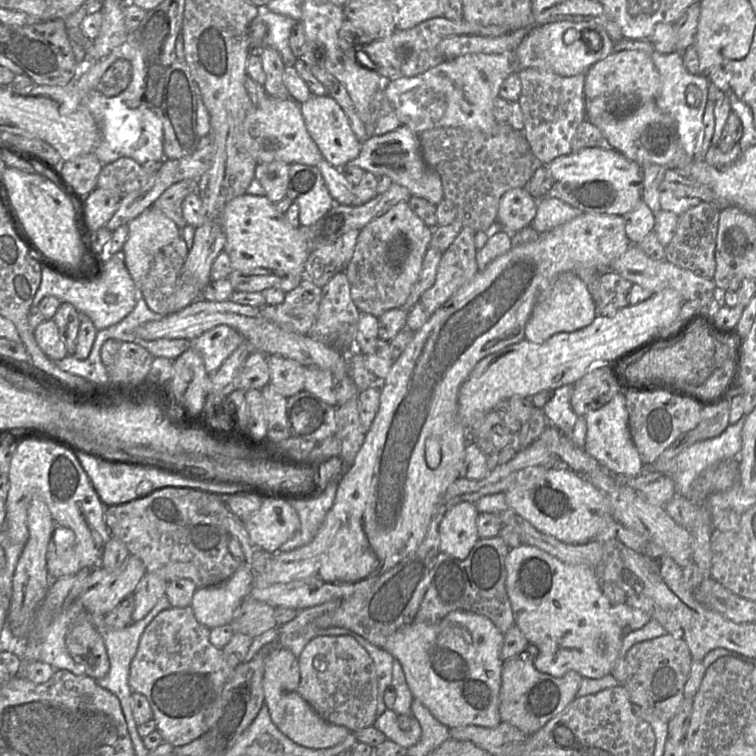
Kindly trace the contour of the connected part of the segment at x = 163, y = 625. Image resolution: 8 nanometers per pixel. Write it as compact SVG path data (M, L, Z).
M190 605L185 608L169 607L160 612L144 630L130 664L128 682L133 693L140 693L147 698L156 730L163 741L173 747L180 747L198 739L207 731L206 717L209 716L209 709L221 695L234 669L222 649L212 645L210 629L197 621Z

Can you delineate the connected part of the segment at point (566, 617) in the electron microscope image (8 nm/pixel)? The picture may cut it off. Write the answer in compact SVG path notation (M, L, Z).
M526 544L510 549L505 567L506 590L515 625L529 644L539 649L535 668L554 677L561 677L571 670L588 678L611 674L621 656L624 632L610 614L614 605L603 593L593 568L562 562Z

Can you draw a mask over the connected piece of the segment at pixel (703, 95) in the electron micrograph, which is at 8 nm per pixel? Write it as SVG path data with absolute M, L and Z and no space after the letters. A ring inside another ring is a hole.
M622 37L614 42L613 51L641 50L651 54L652 61L661 77L661 90L655 98L660 110L668 114L674 121L680 143L687 154L694 153L695 143L702 127L703 114L708 100L709 79L705 74L690 73L684 66L681 52L653 52L649 39L627 39Z

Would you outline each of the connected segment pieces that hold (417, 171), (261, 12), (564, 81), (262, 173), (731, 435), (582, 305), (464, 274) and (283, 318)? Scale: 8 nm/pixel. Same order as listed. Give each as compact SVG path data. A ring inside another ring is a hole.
M400 125L394 131L384 135L368 136L362 143L359 156L347 165L359 167L377 177L388 176L393 183L406 187L412 196L424 198L437 206L444 198L441 178L425 163L418 135L409 127Z
M267 5L258 7L258 17L267 27L263 46L274 48L280 54L285 66L293 67L298 57L291 50L289 37L291 29L300 22L300 19L274 13Z
M524 68L517 70L521 80L521 95L518 99L523 113L523 134L538 164L549 164L555 158L571 153L571 141L579 124L586 119L584 93L585 73L560 75L549 70Z
M282 161L259 163L255 169L257 179L270 202L276 203L286 196L290 164Z
M743 415L735 424L729 424L720 435L696 442L667 461L654 461L651 464L644 464L644 471L657 471L669 475L674 481L675 492L690 499L691 486L706 468L719 460L739 455L742 447L742 429L746 418L747 416Z
M572 271L561 273L538 297L525 327L525 338L541 343L554 334L588 326L596 317L596 306L586 283Z
M463 227L443 252L434 285L426 290L418 301L428 314L432 315L479 271L475 234L476 231L472 228Z
M301 280L292 291L285 293L282 303L259 307L261 314L282 328L307 334L315 322L321 300L322 287Z

